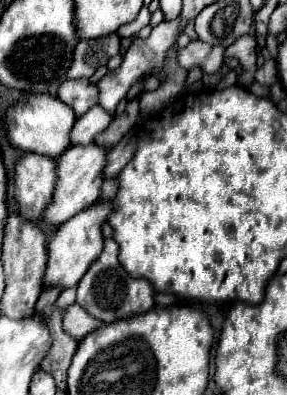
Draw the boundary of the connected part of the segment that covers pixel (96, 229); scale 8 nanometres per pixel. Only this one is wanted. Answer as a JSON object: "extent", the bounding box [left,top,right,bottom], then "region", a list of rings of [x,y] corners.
{"extent":[45,202,115,288],"region":[[[95,202],[93,206],[85,208],[81,214],[73,216],[69,222],[61,224],[57,228],[55,238],[49,242],[49,260],[47,260],[47,270],[45,270],[45,286],[55,286],[61,284],[63,288],[75,286],[89,266],[99,258],[103,250],[103,224],[107,222],[109,214],[115,210],[113,202]]]}

